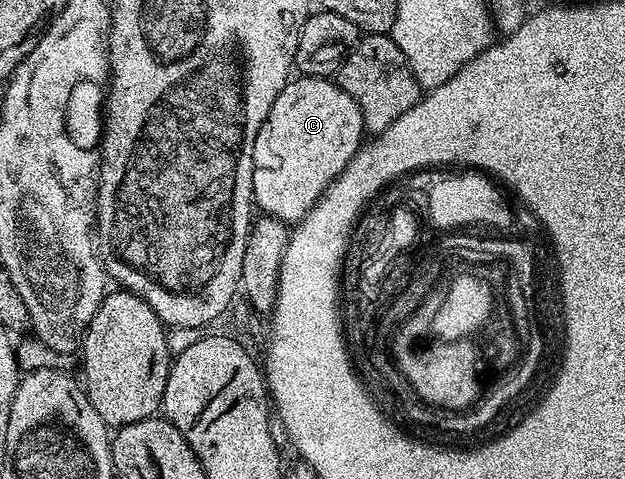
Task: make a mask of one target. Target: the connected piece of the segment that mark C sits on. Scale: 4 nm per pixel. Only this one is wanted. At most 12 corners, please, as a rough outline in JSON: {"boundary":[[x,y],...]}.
{"boundary":[[298,76],[254,141],[254,200],[297,224],[341,179],[362,113]]}

